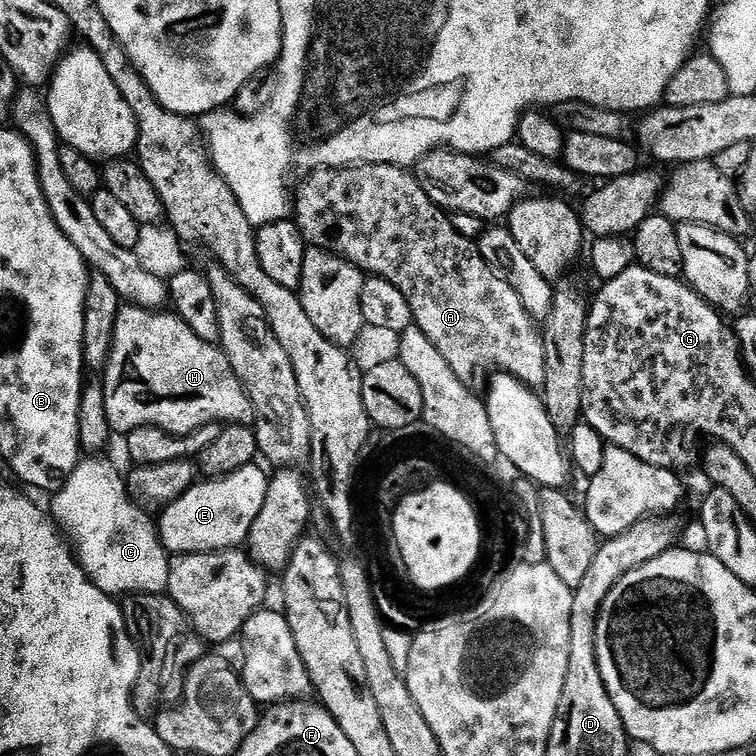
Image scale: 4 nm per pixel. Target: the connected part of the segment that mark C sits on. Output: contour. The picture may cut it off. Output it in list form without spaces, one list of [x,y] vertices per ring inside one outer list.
[[[88,454],[70,473],[63,477],[60,493],[52,500],[51,515],[57,525],[66,533],[76,559],[84,568],[84,573],[100,587],[103,592],[140,592],[139,594],[167,593],[169,549],[160,543],[158,528],[148,521],[148,516],[135,504],[122,472],[107,458],[100,454]]]

